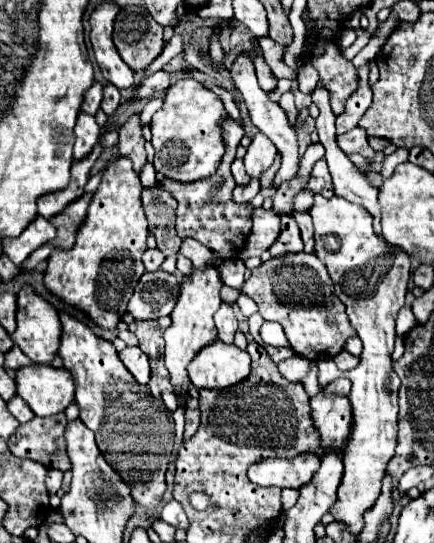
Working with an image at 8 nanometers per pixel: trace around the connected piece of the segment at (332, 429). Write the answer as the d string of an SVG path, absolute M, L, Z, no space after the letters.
M318 393L316 397L310 399L310 407L314 427L320 433L320 451L326 449L342 451L354 425L350 399L324 397L324 393Z

